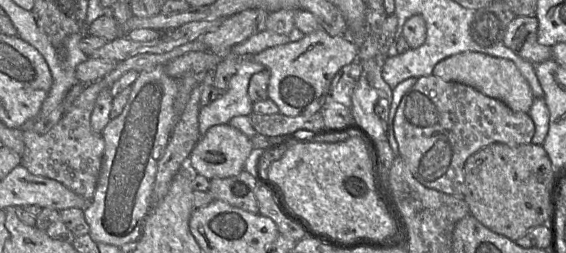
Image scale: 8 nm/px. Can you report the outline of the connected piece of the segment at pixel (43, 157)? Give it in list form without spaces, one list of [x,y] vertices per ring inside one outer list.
[[[194,40],[163,54],[142,53],[120,61],[104,78],[86,86],[72,108],[63,114],[61,120],[48,133],[41,135],[31,129],[22,129],[25,151],[21,156],[20,165],[36,176],[60,182],[72,192],[90,201],[96,190],[105,151],[102,134],[93,132],[90,121],[99,93],[105,89],[109,90],[122,75],[130,70],[138,73],[149,71],[157,66],[164,66],[191,51],[208,50],[199,40]]]

